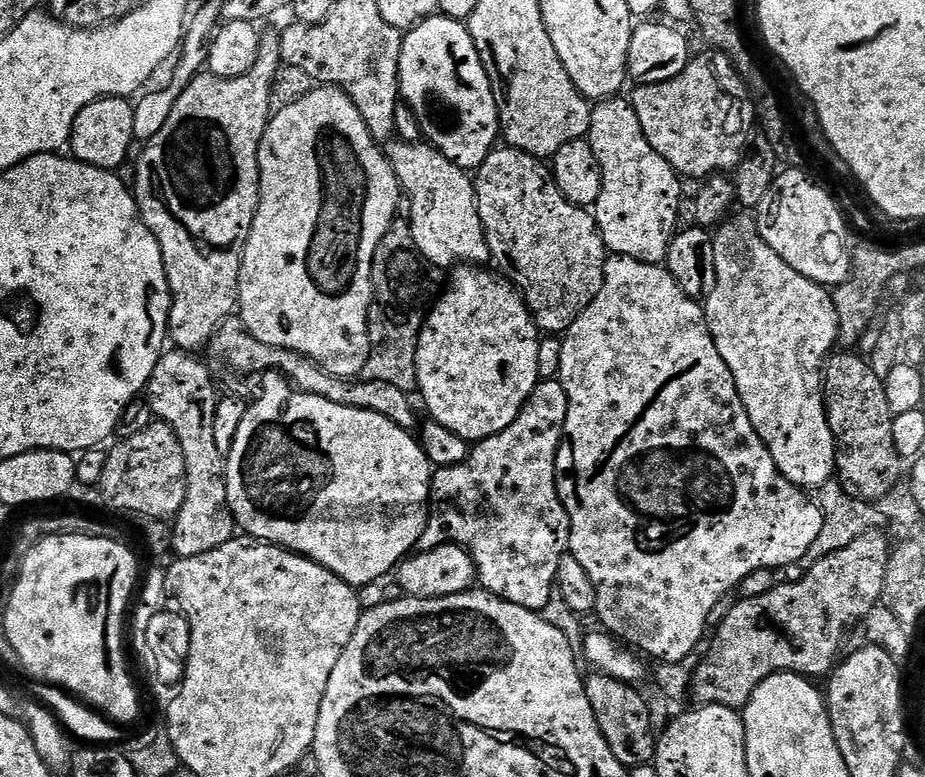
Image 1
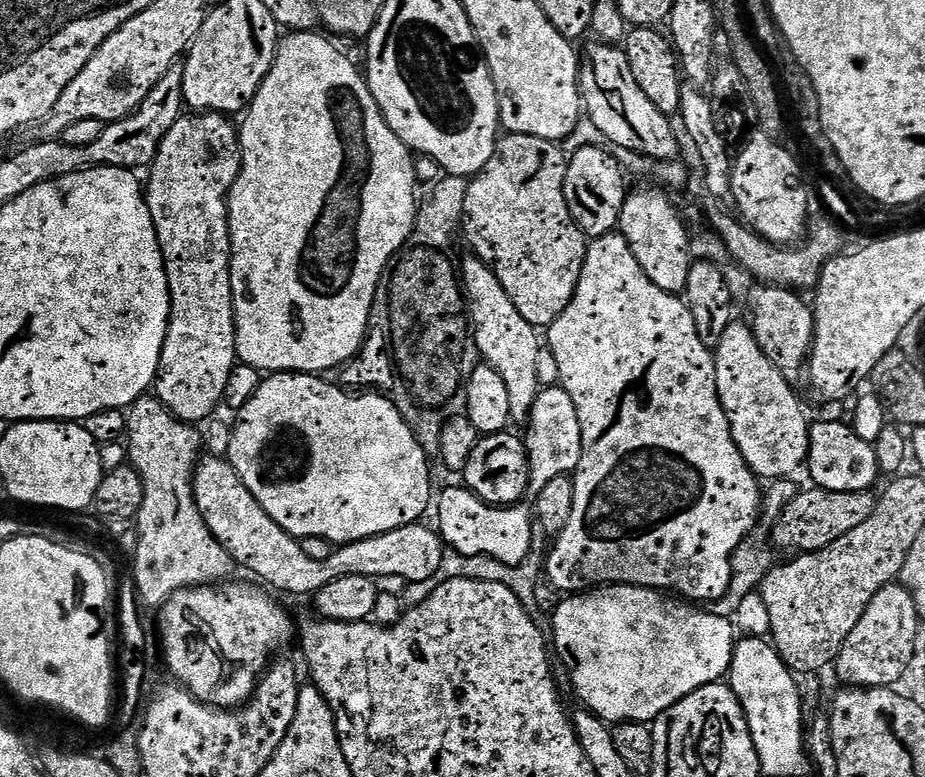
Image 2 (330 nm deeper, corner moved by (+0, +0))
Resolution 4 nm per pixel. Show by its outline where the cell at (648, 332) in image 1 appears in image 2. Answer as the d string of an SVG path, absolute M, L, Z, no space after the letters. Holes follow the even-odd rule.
M613 230L604 236L597 236L589 243L588 253L586 254L586 262L582 266L582 278L578 278L578 286L574 292L574 298L570 302L570 306L566 308L555 322L546 330L546 346L554 354L554 359L558 362L558 374L560 375L559 387L566 390L566 394L570 394L570 399L574 401L574 410L578 410L578 426L582 426L582 458L578 462L576 471L572 476L574 482L574 510L570 514L570 522L566 526L566 530L562 530L559 536L555 537L552 549L548 552L548 580L557 588L558 591L564 592L560 594L579 594L587 592L593 588L602 588L605 584L629 584L630 586L642 586L643 588L655 588L658 592L665 594L675 594L677 597L683 598L688 602L704 602L700 600L708 600L707 602L715 602L721 600L728 593L728 587L732 584L732 555L741 551L744 539L752 532L752 527L756 524L756 519L762 516L762 488L760 492L761 481L758 479L751 466L746 462L746 458L742 458L742 454L738 450L738 446L732 437L730 430L730 422L726 418L726 410L722 410L722 402L718 398L718 386L716 385L716 361L714 359L713 349L708 348L702 342L702 338L698 338L698 326L694 326L694 314L690 314L687 304L679 295L662 290L658 286L654 286L654 282L650 282L650 278L646 278L646 270L642 270L642 266L638 266L638 258L634 258L634 254L630 250L630 246L626 242L626 238L620 235L619 231Z

